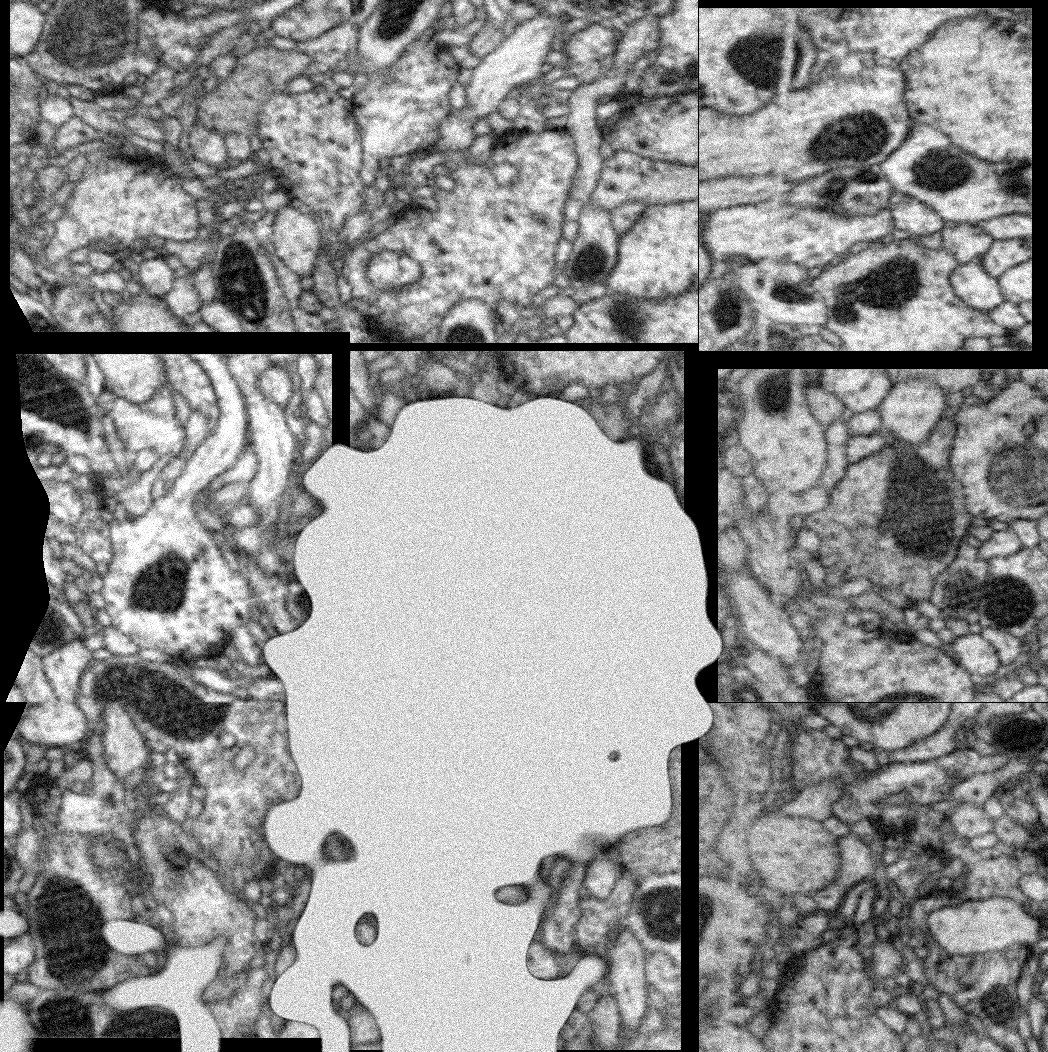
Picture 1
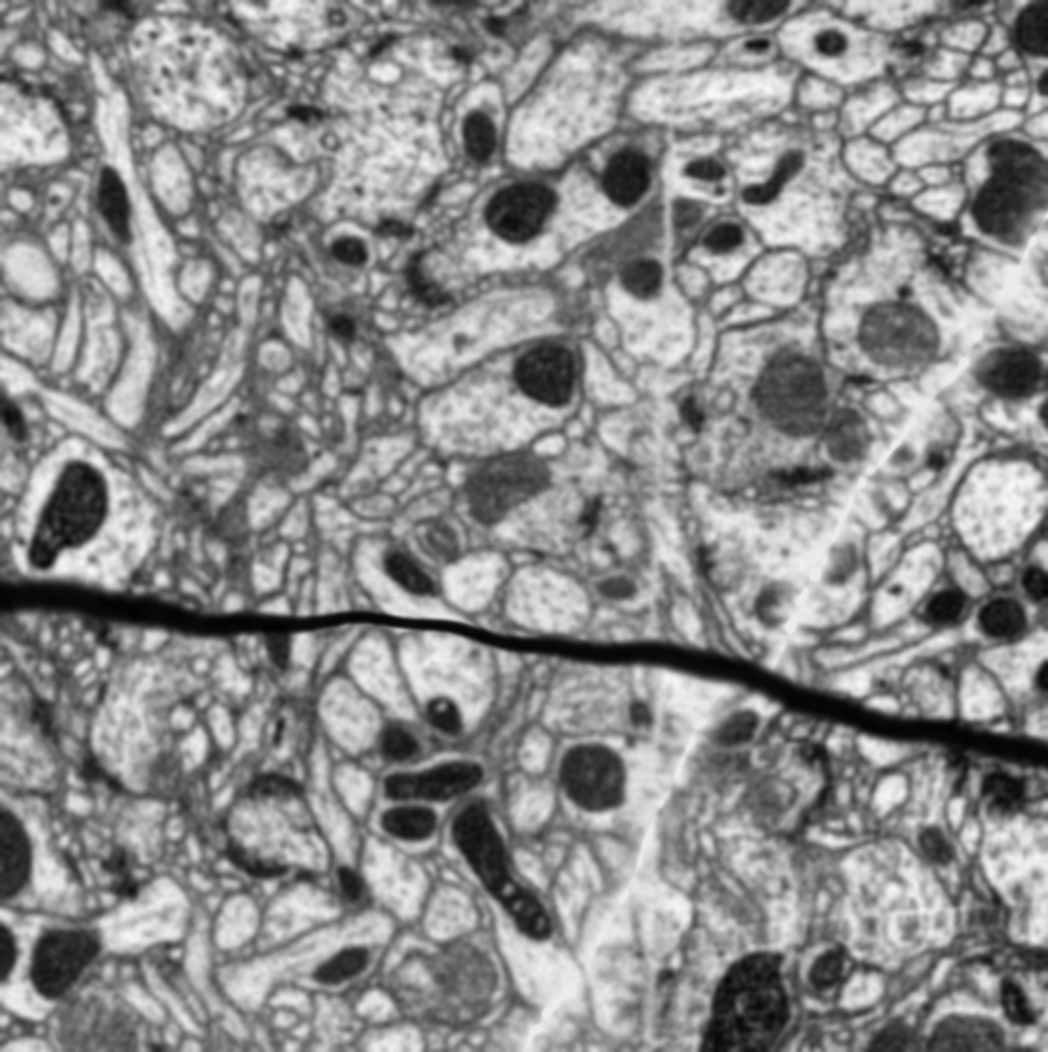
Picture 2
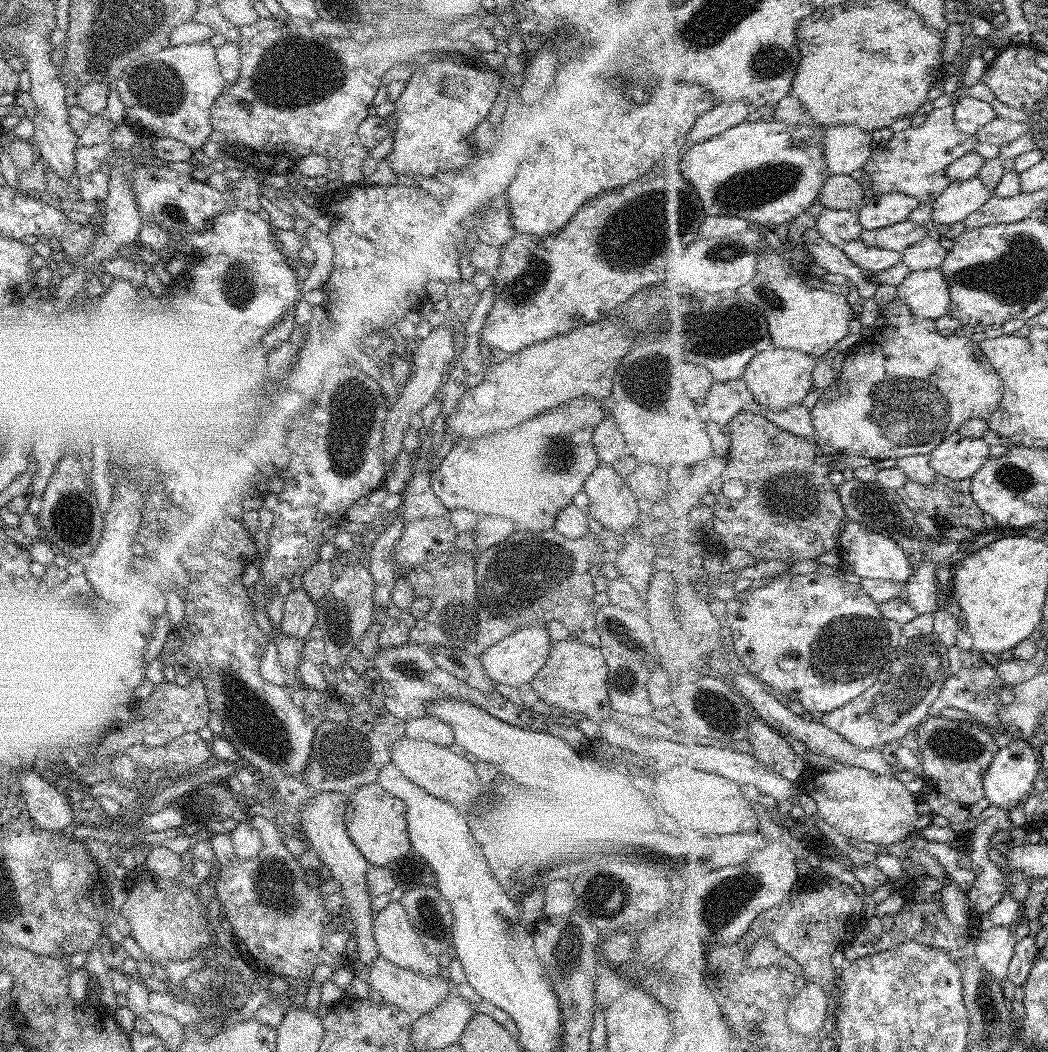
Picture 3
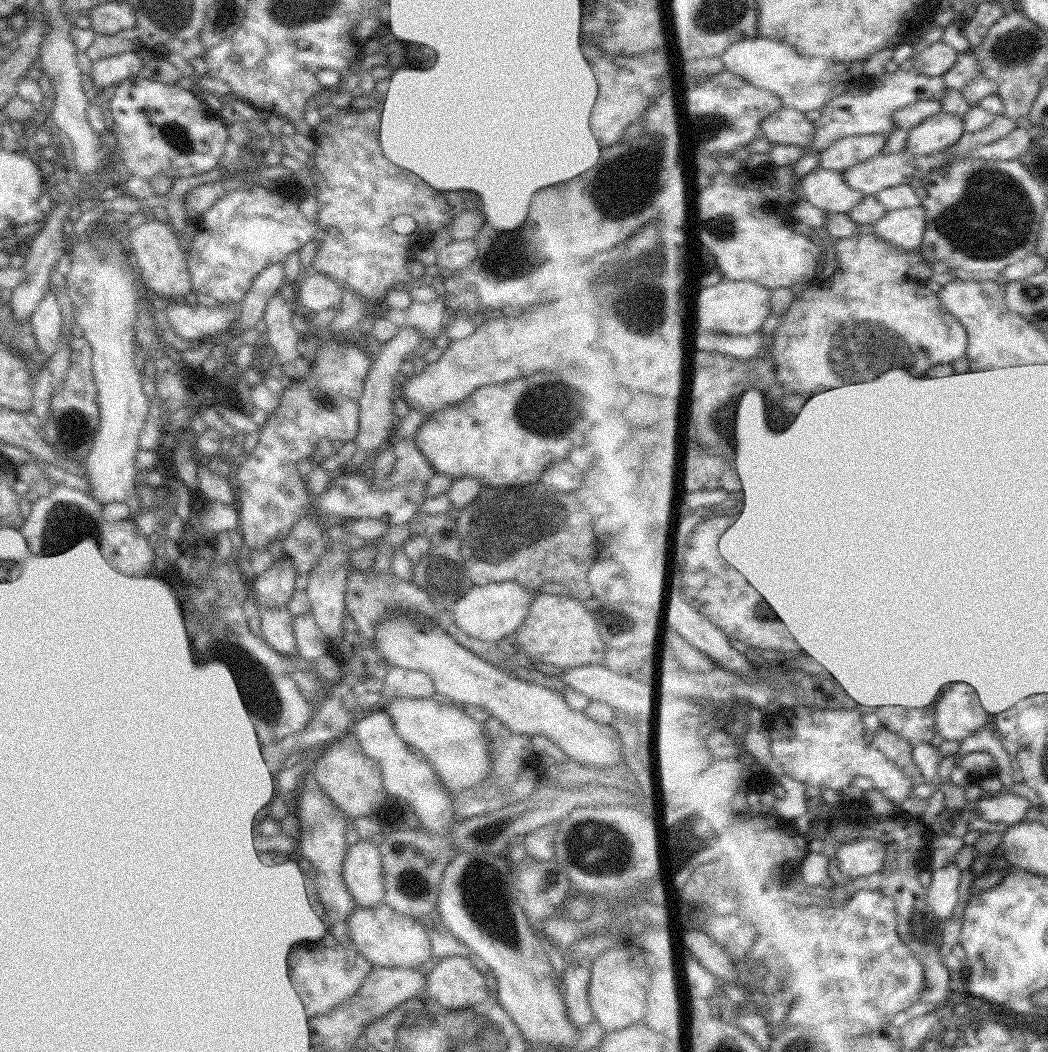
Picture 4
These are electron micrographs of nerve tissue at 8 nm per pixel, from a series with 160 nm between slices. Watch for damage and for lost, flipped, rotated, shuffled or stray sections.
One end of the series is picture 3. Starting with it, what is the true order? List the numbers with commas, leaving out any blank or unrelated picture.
3, 4, 2, 1

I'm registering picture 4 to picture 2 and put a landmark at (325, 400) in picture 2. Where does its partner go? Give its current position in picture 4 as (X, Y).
(324, 445)

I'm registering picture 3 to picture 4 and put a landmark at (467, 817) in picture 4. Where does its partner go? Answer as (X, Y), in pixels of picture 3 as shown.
(494, 870)

